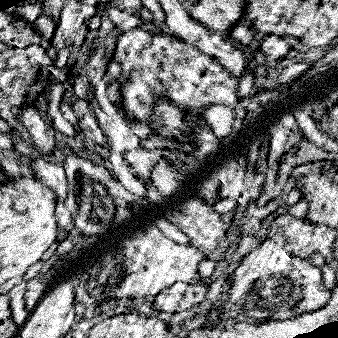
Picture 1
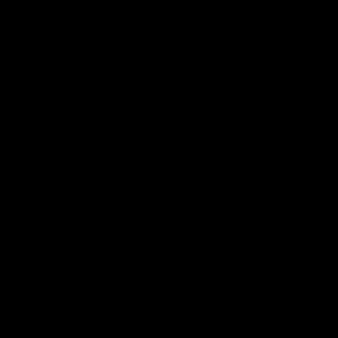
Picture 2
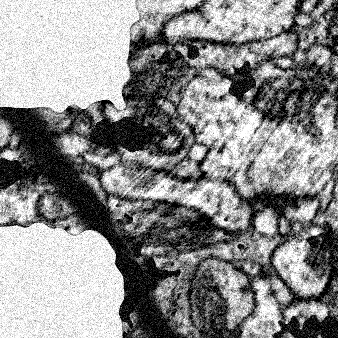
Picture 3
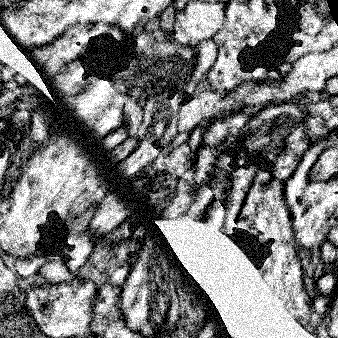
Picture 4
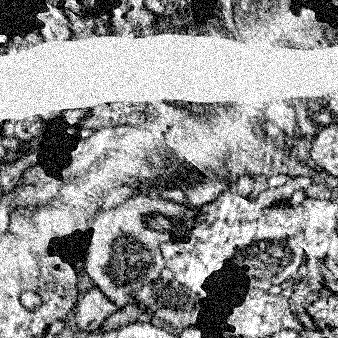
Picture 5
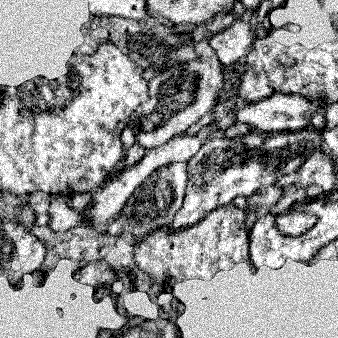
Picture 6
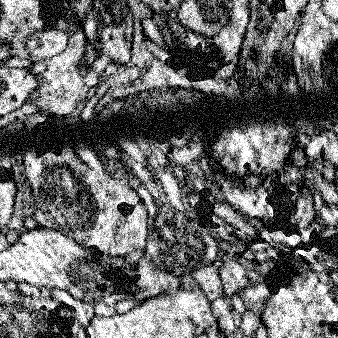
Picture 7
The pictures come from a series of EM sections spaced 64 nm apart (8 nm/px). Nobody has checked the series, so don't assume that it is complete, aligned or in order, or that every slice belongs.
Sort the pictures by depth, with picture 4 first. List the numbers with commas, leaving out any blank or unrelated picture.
4, 3, 6, 5, 1, 7

